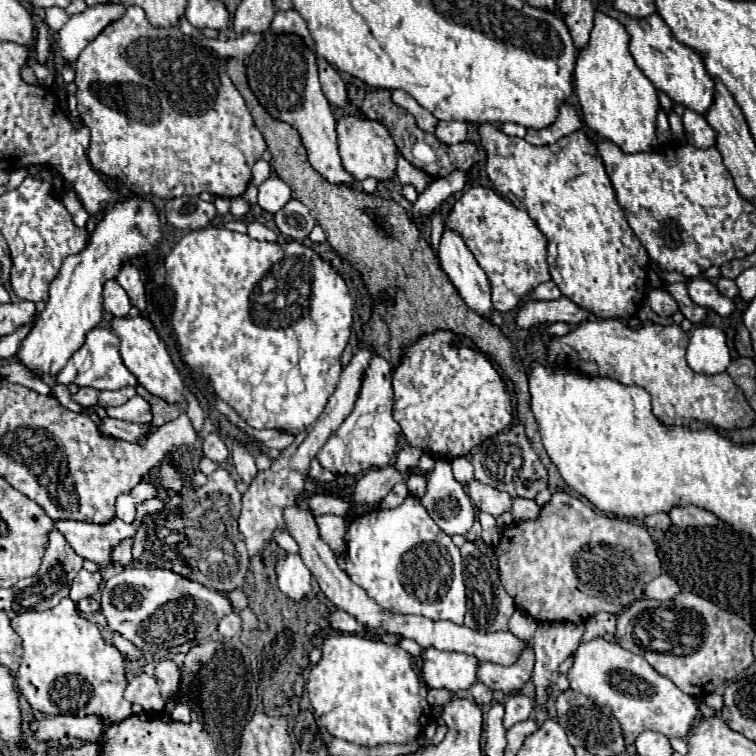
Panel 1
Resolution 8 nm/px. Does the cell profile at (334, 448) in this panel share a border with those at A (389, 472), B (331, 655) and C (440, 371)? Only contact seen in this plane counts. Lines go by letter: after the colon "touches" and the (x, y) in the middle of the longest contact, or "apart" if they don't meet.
A: touches (375, 467)
B: apart
C: touches (394, 404)

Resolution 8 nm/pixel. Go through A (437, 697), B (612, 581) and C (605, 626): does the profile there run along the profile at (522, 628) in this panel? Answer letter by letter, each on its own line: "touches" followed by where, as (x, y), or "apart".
A: apart
B: touches (528, 614)
C: apart

